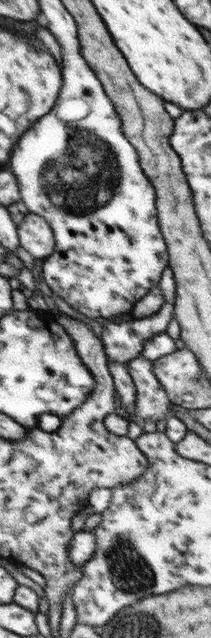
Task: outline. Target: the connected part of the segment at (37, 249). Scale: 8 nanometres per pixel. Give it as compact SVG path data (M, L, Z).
M28 212L18 225L18 238L35 259L45 259L54 252L55 238L47 221L39 215Z

